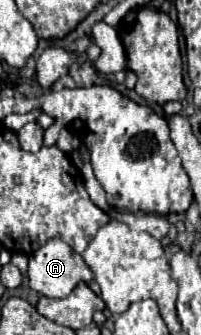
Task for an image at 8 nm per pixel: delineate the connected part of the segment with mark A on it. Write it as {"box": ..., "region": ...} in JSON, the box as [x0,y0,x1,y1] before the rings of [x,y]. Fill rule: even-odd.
{"box":[29,239,93,299],"region":[[[49,239],[49,243],[45,243],[43,247],[39,247],[31,257],[29,257],[29,287],[45,297],[51,299],[63,299],[67,297],[79,283],[91,283],[93,281],[93,273],[91,269],[85,265],[83,257],[75,251],[71,251],[71,247],[61,241],[61,239]]]}

